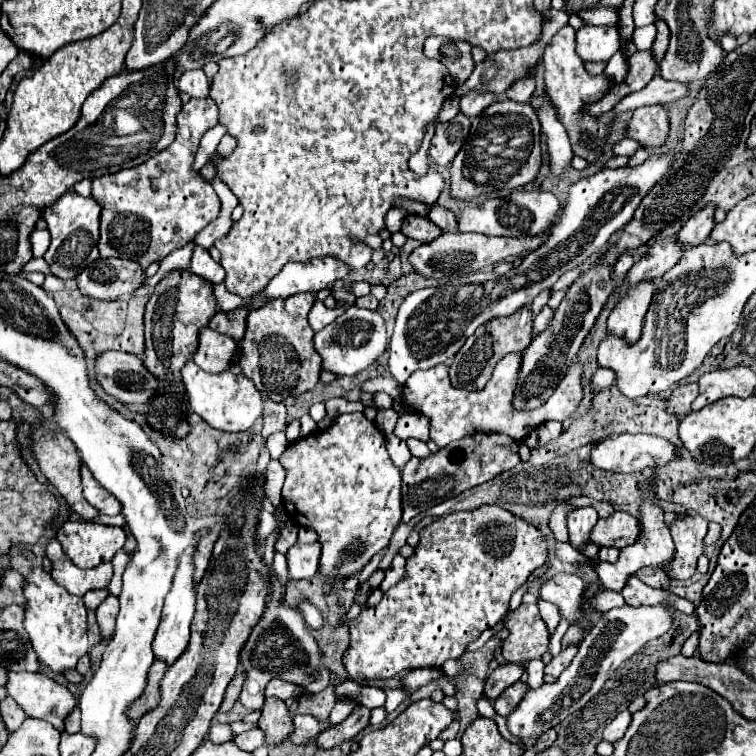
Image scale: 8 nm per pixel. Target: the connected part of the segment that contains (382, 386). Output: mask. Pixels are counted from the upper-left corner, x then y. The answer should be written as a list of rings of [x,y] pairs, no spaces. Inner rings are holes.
[[[378,376],[378,378],[366,380],[366,382],[362,384],[362,390],[364,390],[364,392],[370,392],[370,394],[386,392],[386,394],[390,394],[392,398],[396,398],[396,396],[402,394],[402,386],[400,386],[392,376]]]

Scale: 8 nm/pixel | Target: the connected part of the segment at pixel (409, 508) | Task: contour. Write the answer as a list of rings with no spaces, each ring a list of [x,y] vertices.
[[[474,434],[472,438],[450,442],[446,448],[430,454],[428,458],[410,458],[410,462],[402,468],[402,522],[408,522],[420,512],[514,468],[520,462],[520,444],[522,442],[512,442],[506,434]]]

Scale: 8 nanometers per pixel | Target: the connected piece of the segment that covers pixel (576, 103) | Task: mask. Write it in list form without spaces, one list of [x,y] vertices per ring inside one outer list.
[[[564,26],[554,34],[552,44],[546,46],[542,60],[546,66],[544,90],[556,110],[558,120],[566,128],[572,152],[590,164],[596,162],[602,156],[610,124],[606,124],[600,116],[592,118],[592,114],[584,114],[582,110],[584,110],[584,106],[590,106],[592,102],[598,102],[600,98],[604,98],[608,94],[608,90],[612,88],[612,78],[606,74],[592,76],[586,72],[582,58],[576,56],[576,32],[572,26]]]

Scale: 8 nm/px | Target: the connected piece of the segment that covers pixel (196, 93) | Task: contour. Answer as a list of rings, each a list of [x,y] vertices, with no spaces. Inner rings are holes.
[[[188,70],[178,80],[178,90],[186,92],[192,98],[206,98],[210,90],[210,80],[204,70]]]

